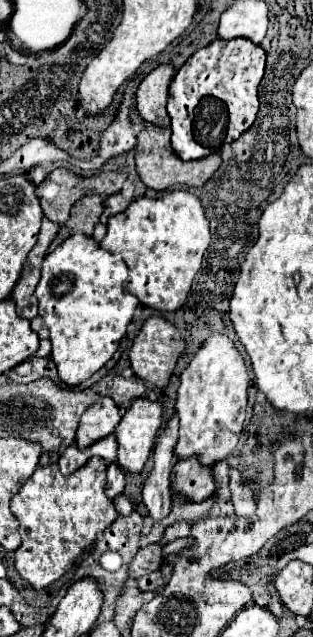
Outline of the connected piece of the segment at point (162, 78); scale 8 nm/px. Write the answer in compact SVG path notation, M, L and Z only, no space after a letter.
M164 64L152 70L136 90L136 112L138 116L154 126L170 126L170 116L166 114L166 100L168 100L168 84L174 78L174 68Z

